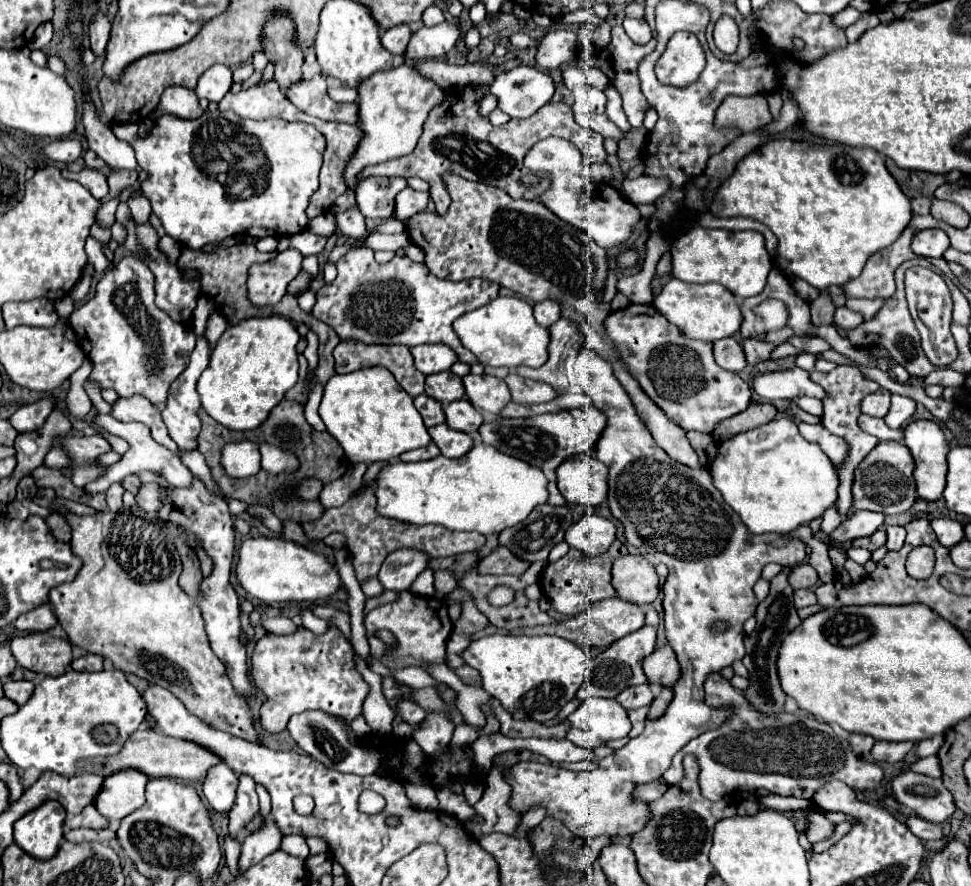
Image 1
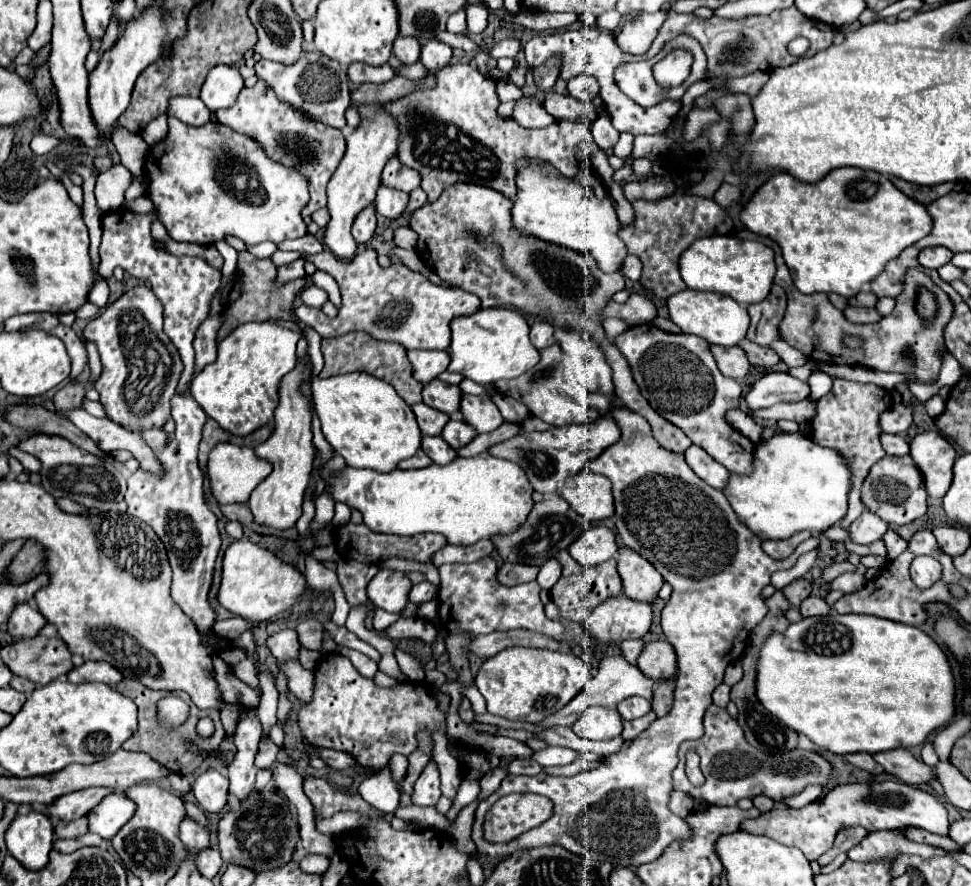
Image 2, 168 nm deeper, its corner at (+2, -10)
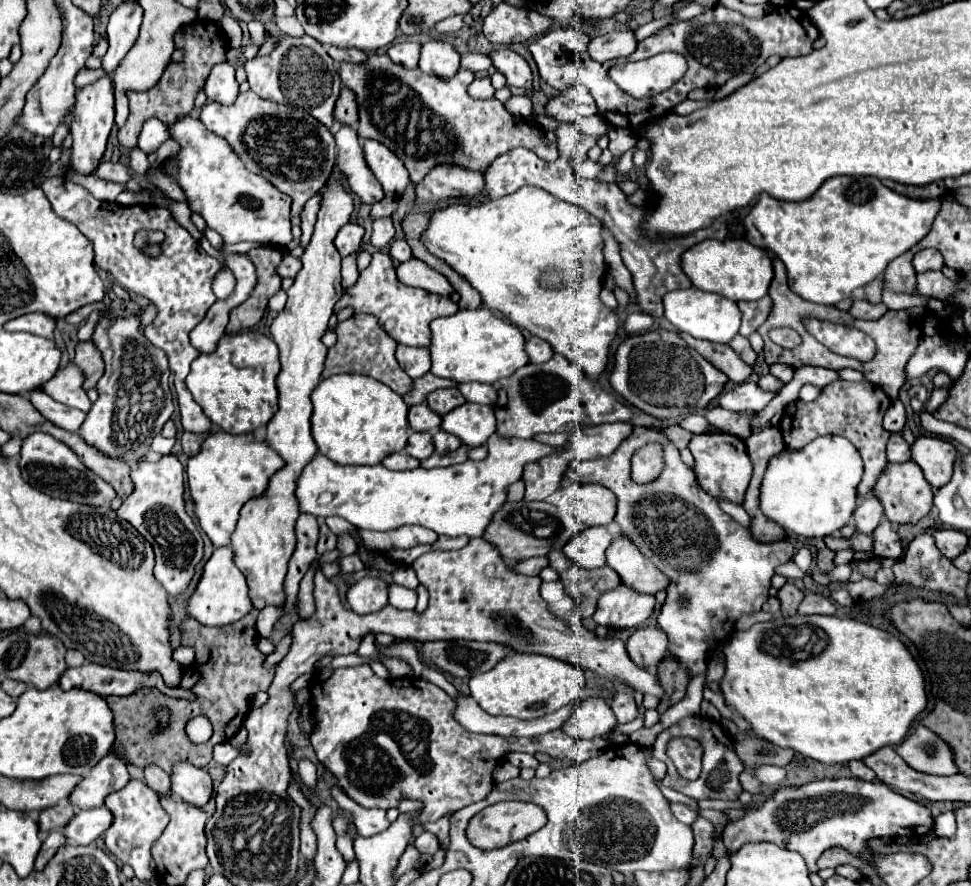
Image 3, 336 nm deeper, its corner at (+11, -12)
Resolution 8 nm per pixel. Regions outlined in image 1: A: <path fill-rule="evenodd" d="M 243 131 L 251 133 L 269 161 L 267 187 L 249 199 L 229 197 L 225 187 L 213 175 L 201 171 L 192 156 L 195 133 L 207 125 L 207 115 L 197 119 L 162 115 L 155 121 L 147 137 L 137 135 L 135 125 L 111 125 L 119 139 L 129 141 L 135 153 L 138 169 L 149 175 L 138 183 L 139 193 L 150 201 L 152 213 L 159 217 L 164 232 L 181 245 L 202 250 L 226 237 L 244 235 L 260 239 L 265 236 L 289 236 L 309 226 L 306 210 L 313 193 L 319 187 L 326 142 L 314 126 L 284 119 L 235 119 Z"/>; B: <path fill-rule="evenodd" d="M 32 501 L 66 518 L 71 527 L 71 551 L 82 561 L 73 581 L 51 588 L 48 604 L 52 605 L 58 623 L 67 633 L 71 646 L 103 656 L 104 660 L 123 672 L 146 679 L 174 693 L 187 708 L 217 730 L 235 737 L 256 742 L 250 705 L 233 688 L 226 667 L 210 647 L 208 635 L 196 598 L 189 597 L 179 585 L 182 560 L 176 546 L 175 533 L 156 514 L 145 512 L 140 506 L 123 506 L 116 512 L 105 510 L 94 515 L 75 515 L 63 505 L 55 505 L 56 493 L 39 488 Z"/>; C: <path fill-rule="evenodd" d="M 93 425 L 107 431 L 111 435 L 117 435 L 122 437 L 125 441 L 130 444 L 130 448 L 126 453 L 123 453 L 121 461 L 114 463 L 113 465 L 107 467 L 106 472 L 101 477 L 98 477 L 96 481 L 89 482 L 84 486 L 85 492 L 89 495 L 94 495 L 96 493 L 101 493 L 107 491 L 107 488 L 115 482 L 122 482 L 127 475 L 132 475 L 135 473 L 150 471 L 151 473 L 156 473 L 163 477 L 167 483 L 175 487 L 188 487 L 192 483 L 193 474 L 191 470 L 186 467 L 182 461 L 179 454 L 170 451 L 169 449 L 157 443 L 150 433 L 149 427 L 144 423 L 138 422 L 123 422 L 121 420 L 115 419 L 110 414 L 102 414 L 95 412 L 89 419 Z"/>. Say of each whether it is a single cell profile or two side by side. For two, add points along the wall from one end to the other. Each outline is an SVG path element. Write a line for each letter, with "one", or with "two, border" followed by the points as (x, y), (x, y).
A: one
B: one
C: one

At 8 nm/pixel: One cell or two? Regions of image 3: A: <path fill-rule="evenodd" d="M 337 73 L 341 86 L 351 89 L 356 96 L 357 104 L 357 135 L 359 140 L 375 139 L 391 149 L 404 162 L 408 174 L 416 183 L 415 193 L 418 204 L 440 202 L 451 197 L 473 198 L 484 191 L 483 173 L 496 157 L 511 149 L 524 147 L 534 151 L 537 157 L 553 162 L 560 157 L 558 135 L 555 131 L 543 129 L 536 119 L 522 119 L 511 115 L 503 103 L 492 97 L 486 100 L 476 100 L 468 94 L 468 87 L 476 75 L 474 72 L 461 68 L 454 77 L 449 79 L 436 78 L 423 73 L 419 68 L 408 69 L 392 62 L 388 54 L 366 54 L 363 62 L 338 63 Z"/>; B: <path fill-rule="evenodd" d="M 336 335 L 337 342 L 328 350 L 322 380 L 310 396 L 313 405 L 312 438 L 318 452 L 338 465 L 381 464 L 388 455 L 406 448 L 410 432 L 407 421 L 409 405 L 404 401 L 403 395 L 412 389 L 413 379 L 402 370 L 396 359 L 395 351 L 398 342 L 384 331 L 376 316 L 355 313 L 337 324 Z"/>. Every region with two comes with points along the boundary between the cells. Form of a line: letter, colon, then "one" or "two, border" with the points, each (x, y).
A: two, border (482, 174), (465, 165), (446, 162), (433, 165), (416, 184)
B: two, border (322, 379), (337, 373), (365, 374), (387, 384), (402, 396)

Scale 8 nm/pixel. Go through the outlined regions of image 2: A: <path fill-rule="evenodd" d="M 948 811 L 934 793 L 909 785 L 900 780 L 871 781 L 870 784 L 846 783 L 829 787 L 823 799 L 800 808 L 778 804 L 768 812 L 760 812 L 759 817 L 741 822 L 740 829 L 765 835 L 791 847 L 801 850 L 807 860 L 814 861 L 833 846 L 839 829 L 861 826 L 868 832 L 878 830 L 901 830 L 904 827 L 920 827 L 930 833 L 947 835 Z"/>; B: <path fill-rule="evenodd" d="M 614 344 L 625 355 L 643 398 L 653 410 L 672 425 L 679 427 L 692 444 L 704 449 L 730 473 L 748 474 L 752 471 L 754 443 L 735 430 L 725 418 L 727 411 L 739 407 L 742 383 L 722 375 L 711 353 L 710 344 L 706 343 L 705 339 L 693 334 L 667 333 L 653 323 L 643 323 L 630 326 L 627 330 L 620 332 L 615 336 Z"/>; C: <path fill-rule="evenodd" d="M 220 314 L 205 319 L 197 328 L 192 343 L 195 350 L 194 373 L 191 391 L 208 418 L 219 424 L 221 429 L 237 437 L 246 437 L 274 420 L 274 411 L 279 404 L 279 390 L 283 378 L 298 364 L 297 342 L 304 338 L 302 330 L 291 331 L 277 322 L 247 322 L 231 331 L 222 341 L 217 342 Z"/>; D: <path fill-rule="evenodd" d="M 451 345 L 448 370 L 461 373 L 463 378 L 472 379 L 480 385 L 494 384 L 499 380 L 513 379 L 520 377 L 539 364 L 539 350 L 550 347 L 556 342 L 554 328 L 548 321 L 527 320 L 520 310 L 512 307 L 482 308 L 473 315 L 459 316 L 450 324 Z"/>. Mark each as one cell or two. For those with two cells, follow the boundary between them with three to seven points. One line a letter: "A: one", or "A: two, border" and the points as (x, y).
A: one
B: one
C: two, border (218, 342), (213, 361), (192, 378)
D: two, border (530, 323), (529, 339), (538, 350)

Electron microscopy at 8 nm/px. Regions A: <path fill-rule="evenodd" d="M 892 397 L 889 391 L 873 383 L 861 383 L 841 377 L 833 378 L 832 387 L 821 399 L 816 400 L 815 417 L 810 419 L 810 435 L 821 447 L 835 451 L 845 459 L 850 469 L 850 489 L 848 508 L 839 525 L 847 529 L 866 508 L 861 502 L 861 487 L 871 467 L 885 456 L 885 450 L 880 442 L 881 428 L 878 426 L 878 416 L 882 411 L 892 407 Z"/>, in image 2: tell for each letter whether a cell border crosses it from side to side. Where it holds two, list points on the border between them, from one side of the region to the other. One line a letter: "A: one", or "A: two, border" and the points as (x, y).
A: one

